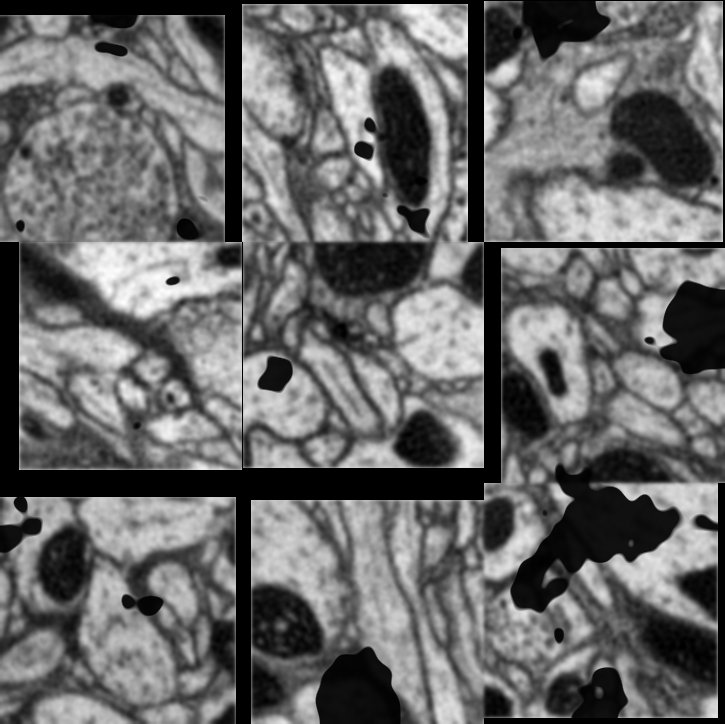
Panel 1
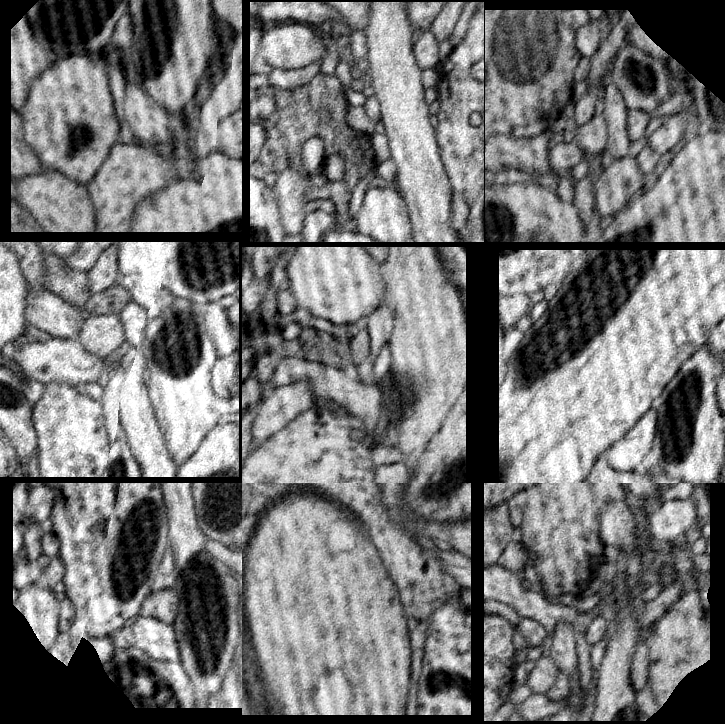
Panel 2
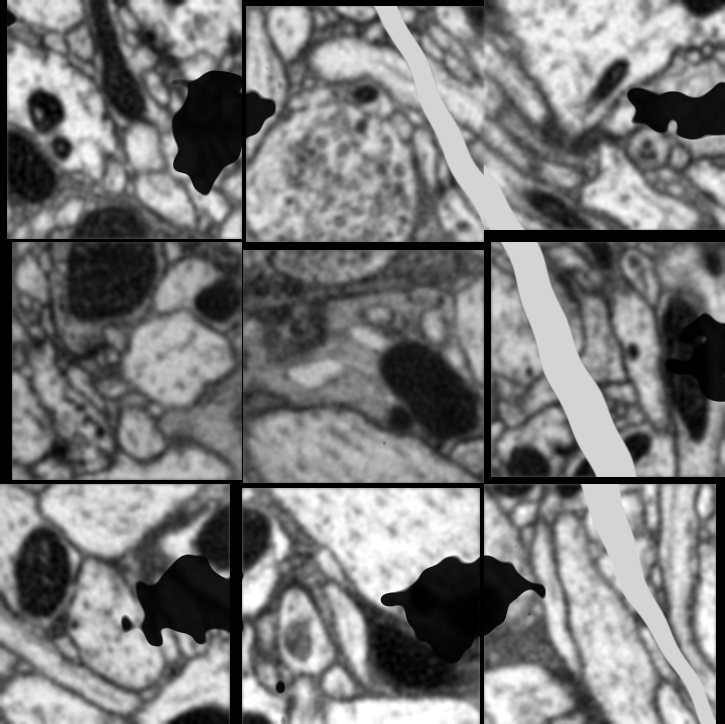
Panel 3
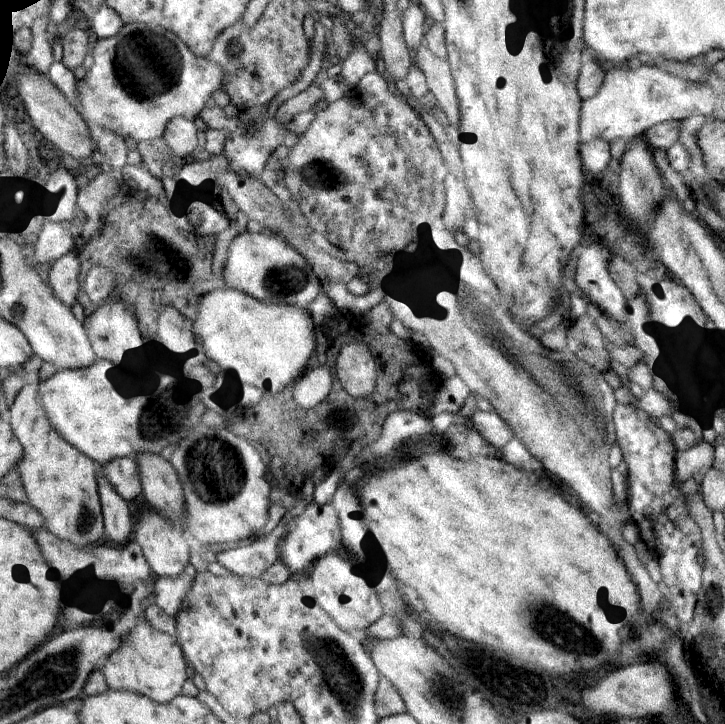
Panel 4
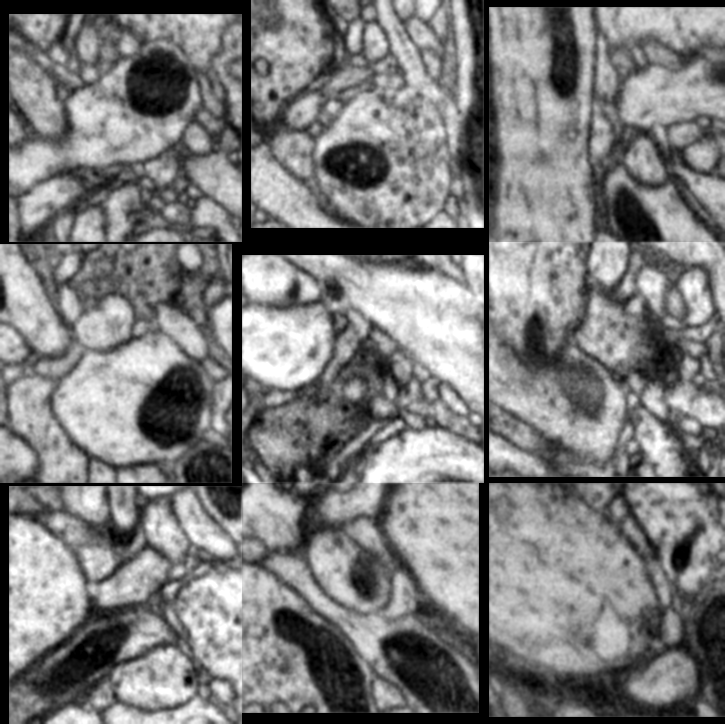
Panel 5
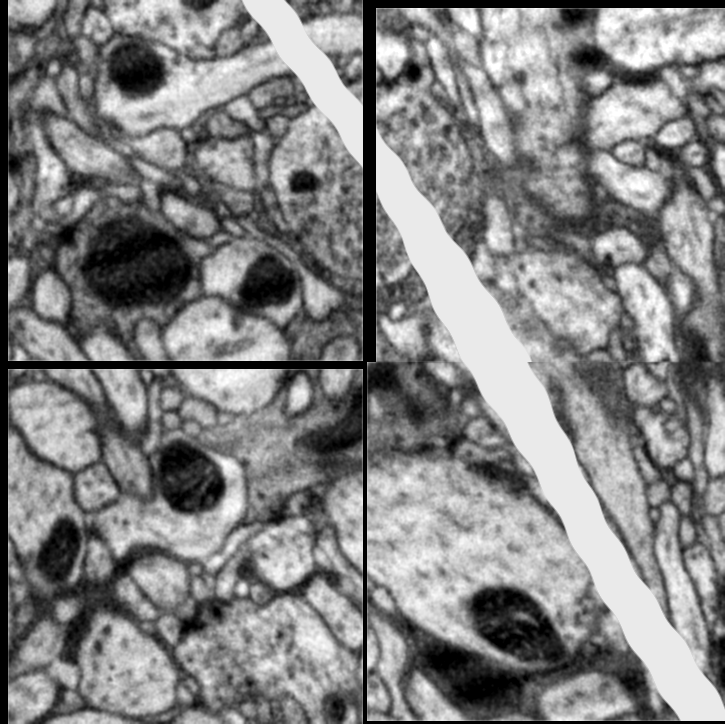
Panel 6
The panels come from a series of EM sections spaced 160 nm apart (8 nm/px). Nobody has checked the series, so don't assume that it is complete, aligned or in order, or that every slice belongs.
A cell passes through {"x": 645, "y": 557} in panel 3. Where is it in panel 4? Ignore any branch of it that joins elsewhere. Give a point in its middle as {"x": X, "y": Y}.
{"x": 716, "y": 492}

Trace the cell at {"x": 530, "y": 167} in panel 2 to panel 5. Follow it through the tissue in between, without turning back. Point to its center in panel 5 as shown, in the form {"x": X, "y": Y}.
{"x": 301, "y": 114}

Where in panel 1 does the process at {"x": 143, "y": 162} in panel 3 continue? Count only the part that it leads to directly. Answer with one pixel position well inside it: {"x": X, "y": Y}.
{"x": 649, "y": 377}

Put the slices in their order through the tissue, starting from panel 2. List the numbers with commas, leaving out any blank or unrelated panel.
2, 5, 4, 6, 1, 3

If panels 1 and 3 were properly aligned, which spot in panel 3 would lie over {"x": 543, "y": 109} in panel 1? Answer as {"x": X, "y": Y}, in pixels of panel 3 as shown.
{"x": 292, "y": 363}

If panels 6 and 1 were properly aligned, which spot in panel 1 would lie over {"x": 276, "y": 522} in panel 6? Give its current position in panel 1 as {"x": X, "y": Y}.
{"x": 521, "y": 498}

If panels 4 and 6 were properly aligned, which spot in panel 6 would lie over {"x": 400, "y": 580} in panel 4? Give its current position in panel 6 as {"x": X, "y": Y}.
{"x": 389, "y": 586}

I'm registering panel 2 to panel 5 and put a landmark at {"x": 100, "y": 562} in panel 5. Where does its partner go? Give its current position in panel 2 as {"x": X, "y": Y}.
{"x": 23, "y": 324}

